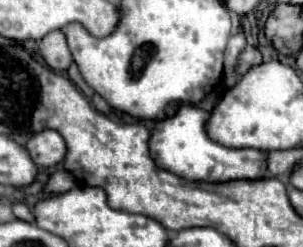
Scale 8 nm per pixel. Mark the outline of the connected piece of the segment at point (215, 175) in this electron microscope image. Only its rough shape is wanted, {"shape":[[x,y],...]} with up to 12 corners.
{"shape":[[181,104],[155,120],[149,152],[187,180],[263,178],[265,154],[205,132],[209,112]]}

